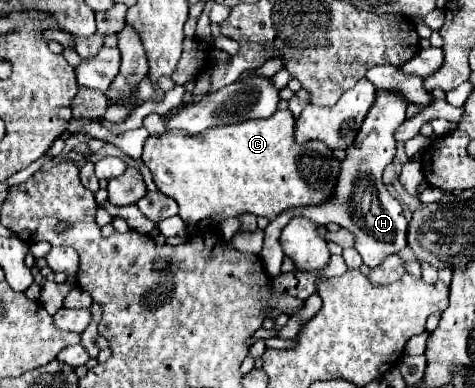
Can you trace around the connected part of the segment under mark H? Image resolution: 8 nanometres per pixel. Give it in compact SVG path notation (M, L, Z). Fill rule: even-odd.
M376 90L376 100L362 122L362 128L350 148L346 148L346 158L340 162L340 176L336 180L334 196L326 200L326 204L318 206L306 206L306 208L292 208L282 214L278 214L268 226L266 226L266 238L264 238L264 248L260 252L264 270L276 278L282 274L282 260L284 252L280 248L280 232L282 228L290 222L294 216L306 216L314 220L320 226L326 226L330 222L340 224L342 228L350 230L356 236L356 250L360 252L362 260L366 266L376 268L386 256L398 254L406 246L406 228L408 222L404 218L400 202L390 196L382 182L382 172L384 168L392 162L396 154L396 138L394 132L396 128L406 120L406 98L398 94L396 90Z

